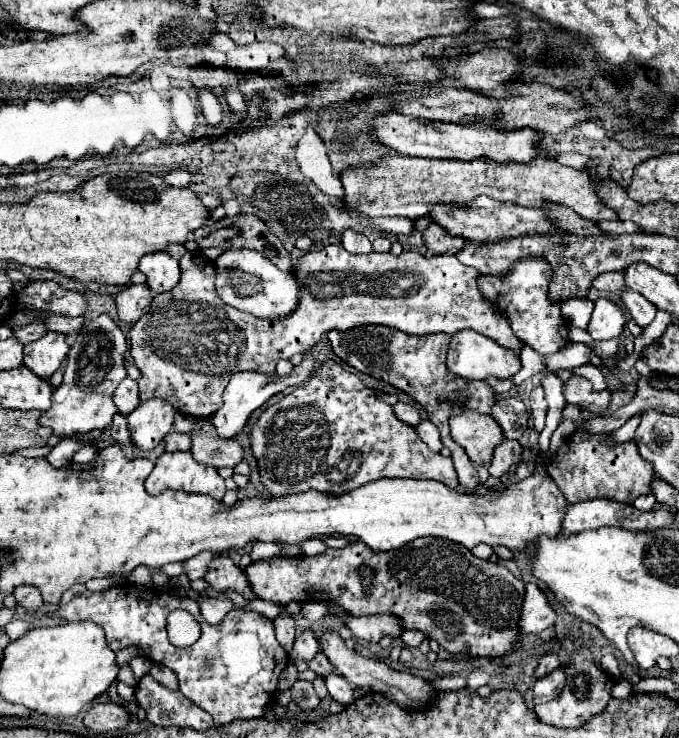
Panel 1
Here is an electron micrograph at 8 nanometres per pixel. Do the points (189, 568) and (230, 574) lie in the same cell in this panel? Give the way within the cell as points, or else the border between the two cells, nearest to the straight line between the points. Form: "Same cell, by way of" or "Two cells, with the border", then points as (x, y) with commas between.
Two cells, with the border (204, 578), (210, 561), (212, 561), (212, 559), (215, 559), (216, 557), (219, 557), (220, 555)

